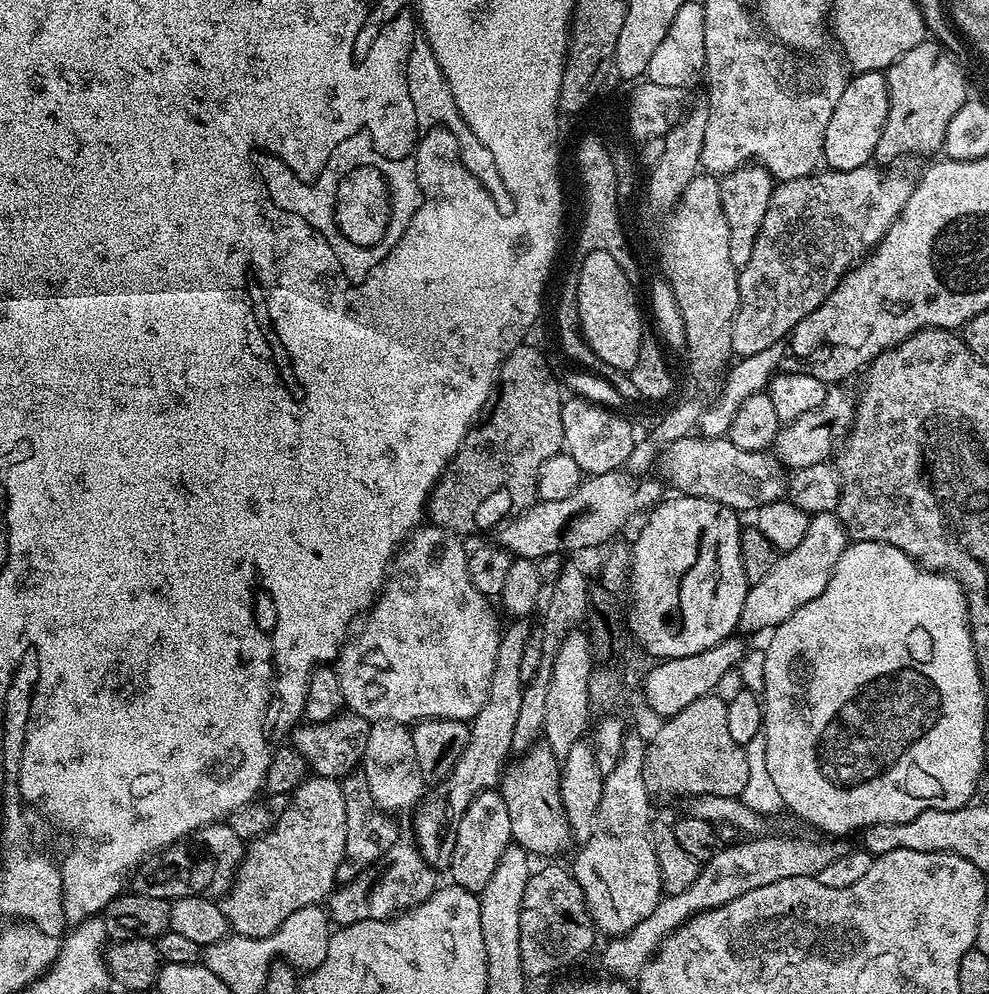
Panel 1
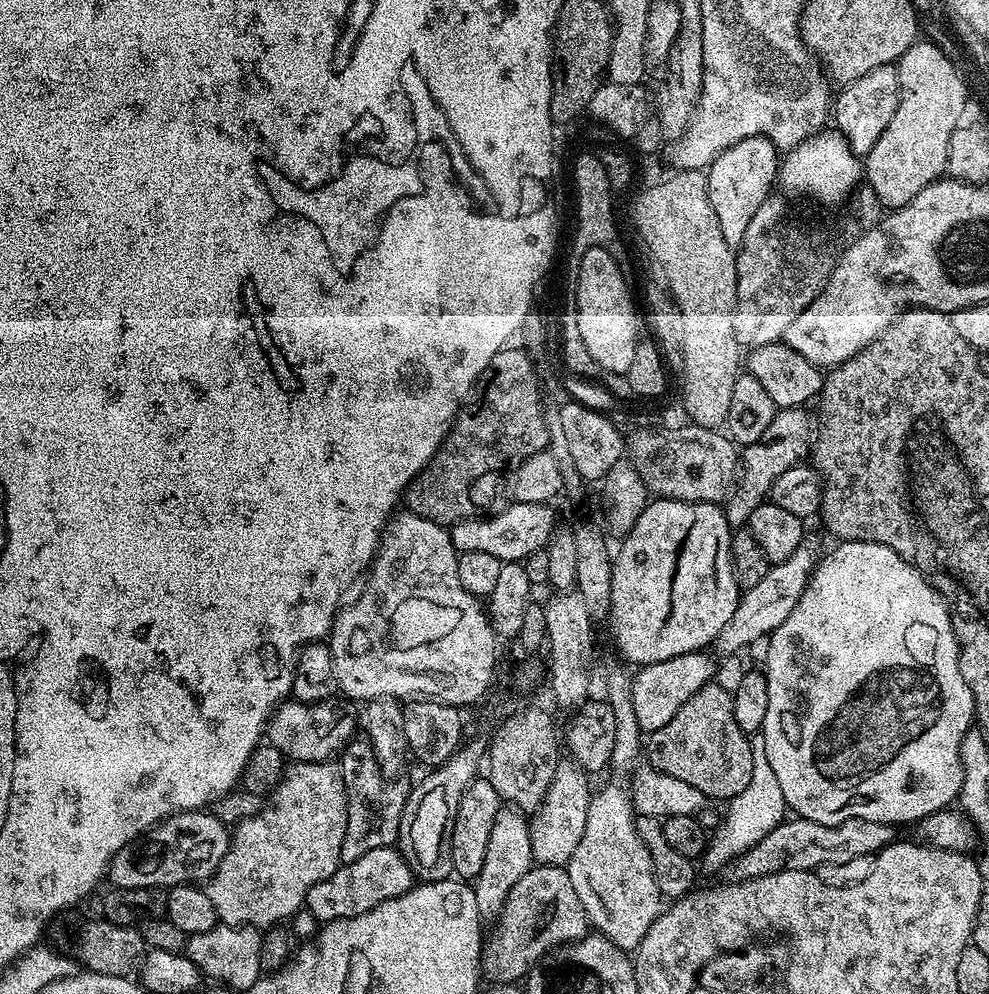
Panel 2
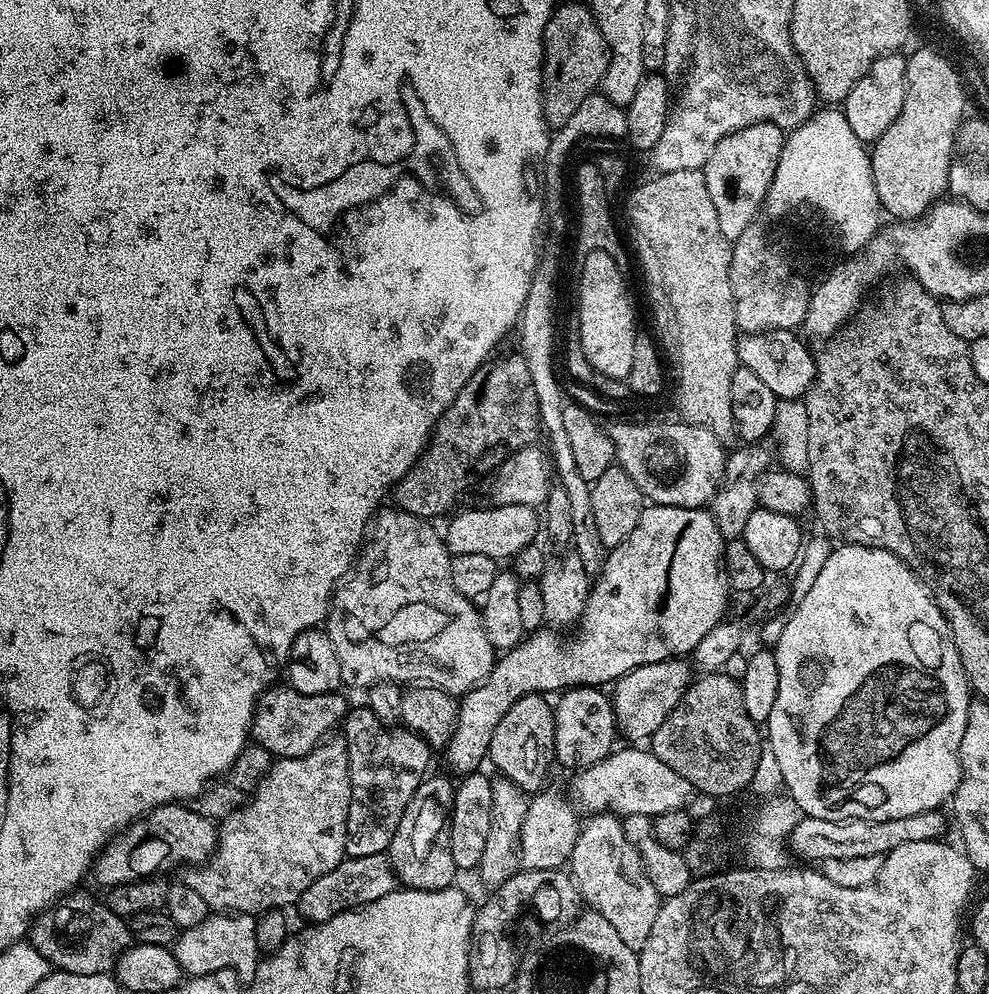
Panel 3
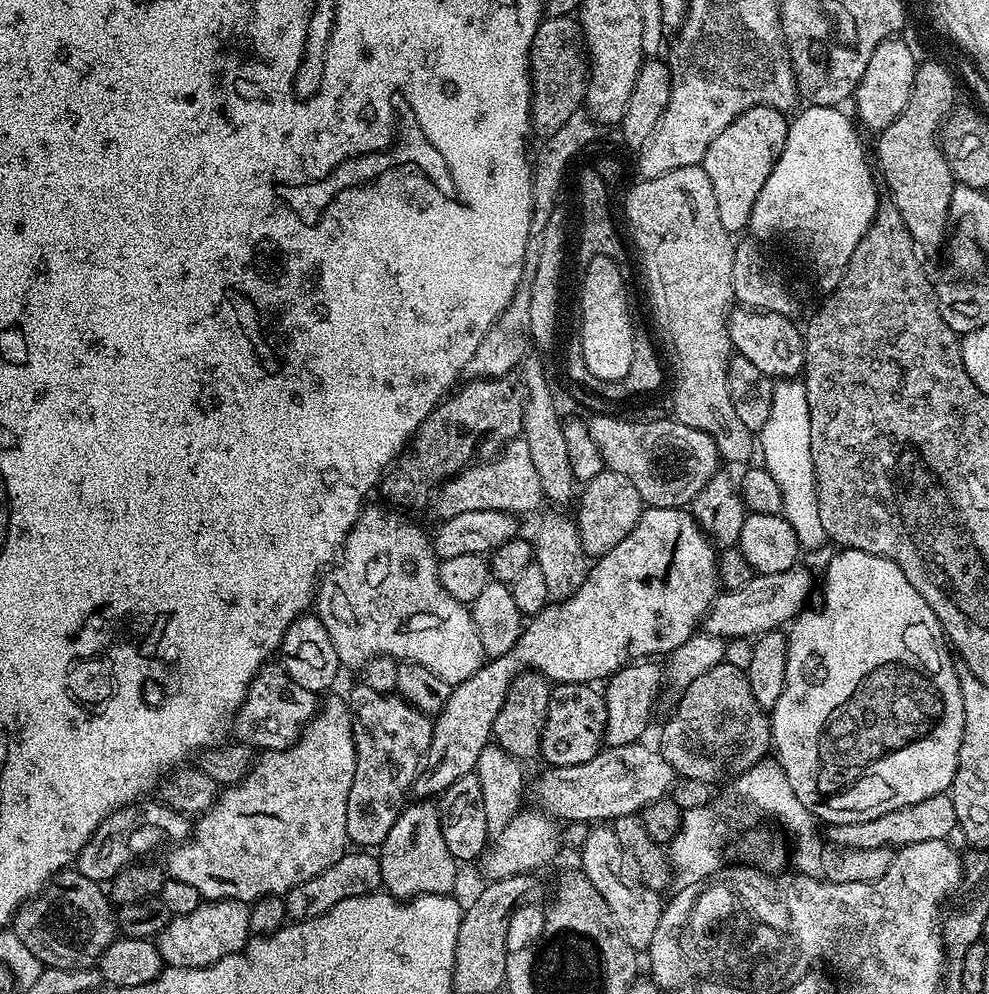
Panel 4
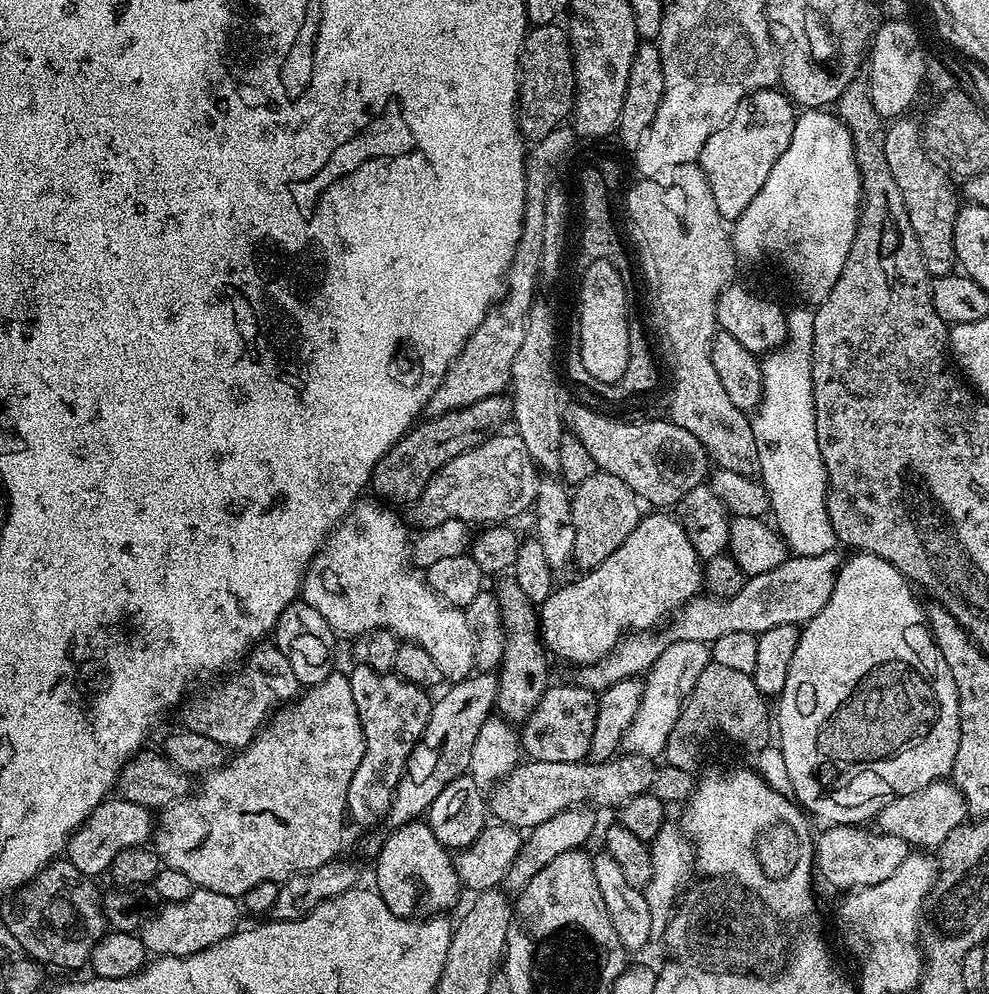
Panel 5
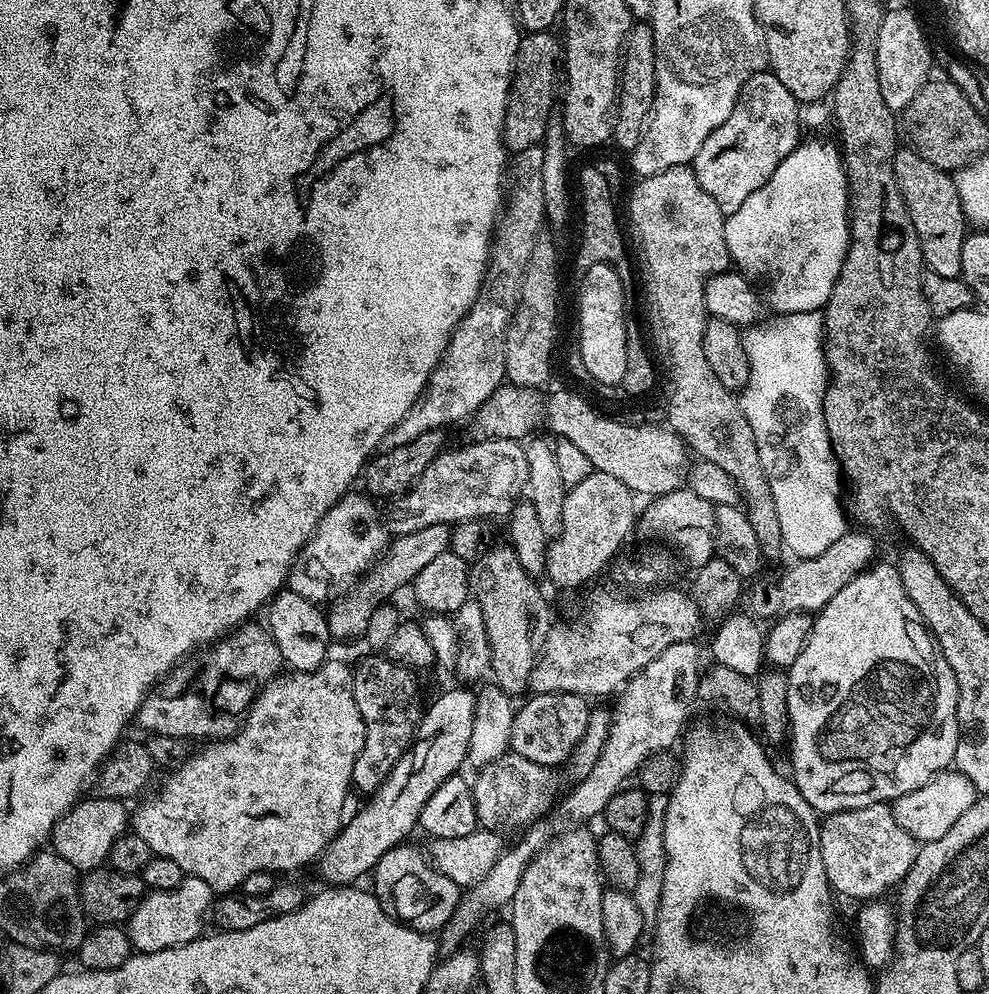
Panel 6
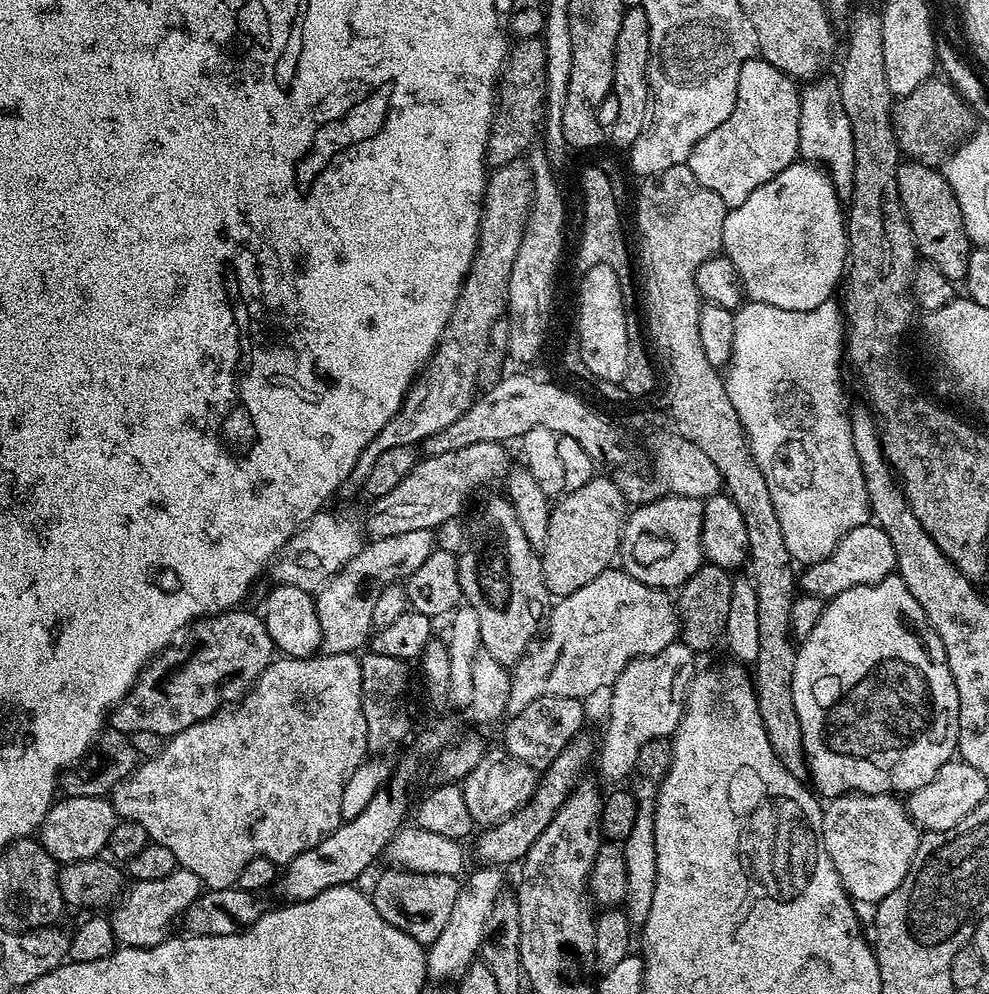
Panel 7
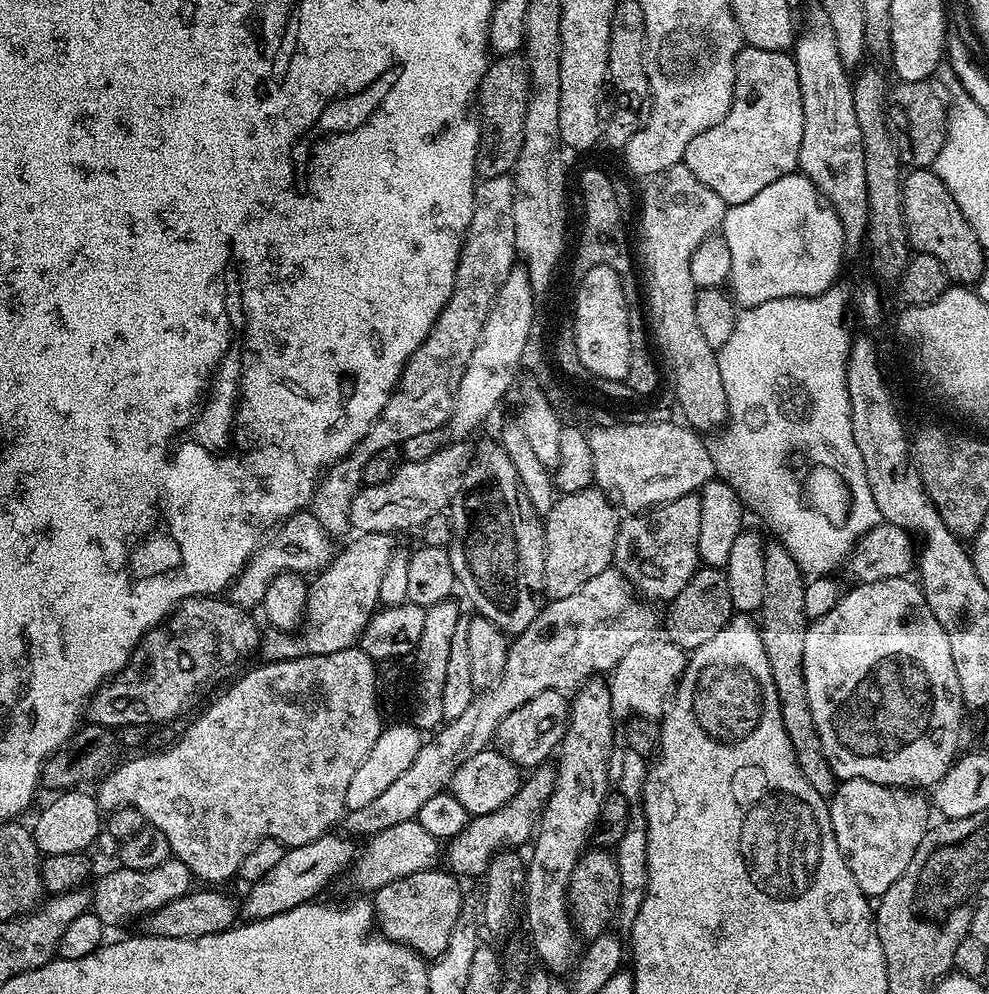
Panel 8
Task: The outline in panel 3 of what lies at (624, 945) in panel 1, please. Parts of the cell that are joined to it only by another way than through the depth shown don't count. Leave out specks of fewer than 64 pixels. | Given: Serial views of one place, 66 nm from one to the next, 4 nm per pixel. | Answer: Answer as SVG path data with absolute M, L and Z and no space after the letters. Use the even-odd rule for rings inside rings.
M943 811L910 814L910 818L890 818L889 820L827 820L804 816L797 819L794 830L786 841L793 857L801 856L804 862L823 862L826 858L874 858L885 857L890 850L906 846L906 842L926 842L939 840L945 834Z

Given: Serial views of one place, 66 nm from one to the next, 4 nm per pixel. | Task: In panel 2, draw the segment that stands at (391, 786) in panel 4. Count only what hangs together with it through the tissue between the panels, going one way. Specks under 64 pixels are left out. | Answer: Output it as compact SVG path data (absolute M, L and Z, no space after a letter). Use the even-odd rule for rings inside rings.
M353 738L339 753L338 767L344 779L344 789L348 795L348 817L346 818L346 834L342 842L343 863L349 864L362 854L370 854L370 850L387 848L397 843L400 834L400 820L404 816L406 796L396 788L391 788L389 781L380 771L380 763L371 743L364 738Z

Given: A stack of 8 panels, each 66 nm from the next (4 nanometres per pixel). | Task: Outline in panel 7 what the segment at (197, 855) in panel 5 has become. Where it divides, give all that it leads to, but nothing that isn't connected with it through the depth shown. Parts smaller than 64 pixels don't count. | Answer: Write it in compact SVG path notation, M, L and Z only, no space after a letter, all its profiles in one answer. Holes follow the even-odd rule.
M343 652L304 656L300 660L276 658L245 692L248 693L241 698L240 704L233 708L225 707L209 720L198 722L171 737L160 754L138 763L133 772L110 793L117 817L120 820L138 821L146 830L149 841L166 846L170 854L174 854L179 867L198 874L205 889L233 887L239 881L242 866L259 856L270 858L277 866L283 866L298 858L298 854L318 846L322 838L329 836L342 823L342 790L346 790L350 774L354 774L354 770L358 770L358 766L369 755L366 714L362 714L362 666L359 655Z

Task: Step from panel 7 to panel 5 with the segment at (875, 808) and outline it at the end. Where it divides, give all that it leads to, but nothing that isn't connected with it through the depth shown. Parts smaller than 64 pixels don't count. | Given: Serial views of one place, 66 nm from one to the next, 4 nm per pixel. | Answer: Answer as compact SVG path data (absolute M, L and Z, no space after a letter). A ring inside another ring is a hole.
M834 824L825 829L814 840L814 864L819 875L820 872L824 875L825 882L836 888L855 890L874 886L890 878L890 874L894 874L894 870L898 870L898 866L902 866L910 854L906 841L879 830L867 832L867 827L855 824Z

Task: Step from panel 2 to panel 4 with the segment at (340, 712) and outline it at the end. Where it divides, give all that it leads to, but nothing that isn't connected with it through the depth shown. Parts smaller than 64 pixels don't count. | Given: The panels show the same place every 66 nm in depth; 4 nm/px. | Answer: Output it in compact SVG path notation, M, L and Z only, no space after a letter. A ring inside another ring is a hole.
M265 662L250 682L246 698L236 713L234 736L239 743L248 744L253 750L281 752L299 742L305 728L319 712L321 701L317 693L298 686L283 663L272 663Z

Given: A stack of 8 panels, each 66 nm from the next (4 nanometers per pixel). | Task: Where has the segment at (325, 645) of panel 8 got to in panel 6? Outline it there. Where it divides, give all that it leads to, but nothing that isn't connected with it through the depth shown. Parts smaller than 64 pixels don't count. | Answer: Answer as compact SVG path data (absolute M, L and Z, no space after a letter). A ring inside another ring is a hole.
M447 524L425 526L423 530L414 530L405 536L396 536L391 541L385 555L381 556L351 588L347 589L327 609L328 629L333 641L352 640L355 636L363 637L367 622L377 606L385 603L399 588L413 583L416 575L427 566L438 554L449 551L454 532ZM333 607L333 608L332 608ZM332 608L332 609L331 609Z

